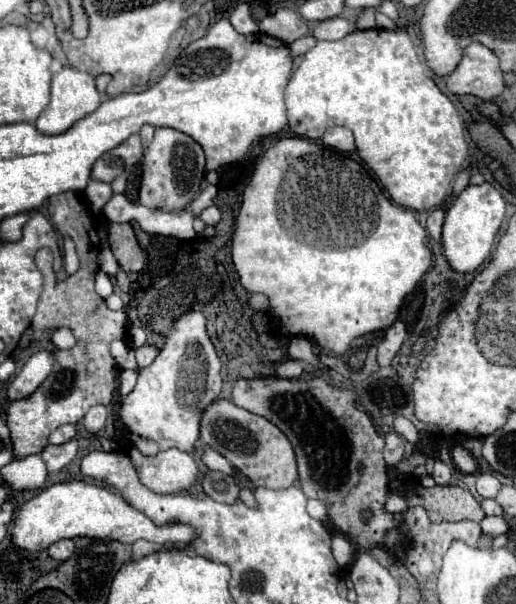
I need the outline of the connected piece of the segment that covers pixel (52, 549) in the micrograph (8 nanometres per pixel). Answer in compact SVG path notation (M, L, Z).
M60 539L60 541L56 541L56 543L52 543L48 547L50 557L52 559L58 559L58 561L68 559L72 555L72 551L74 551L74 541L72 539Z

